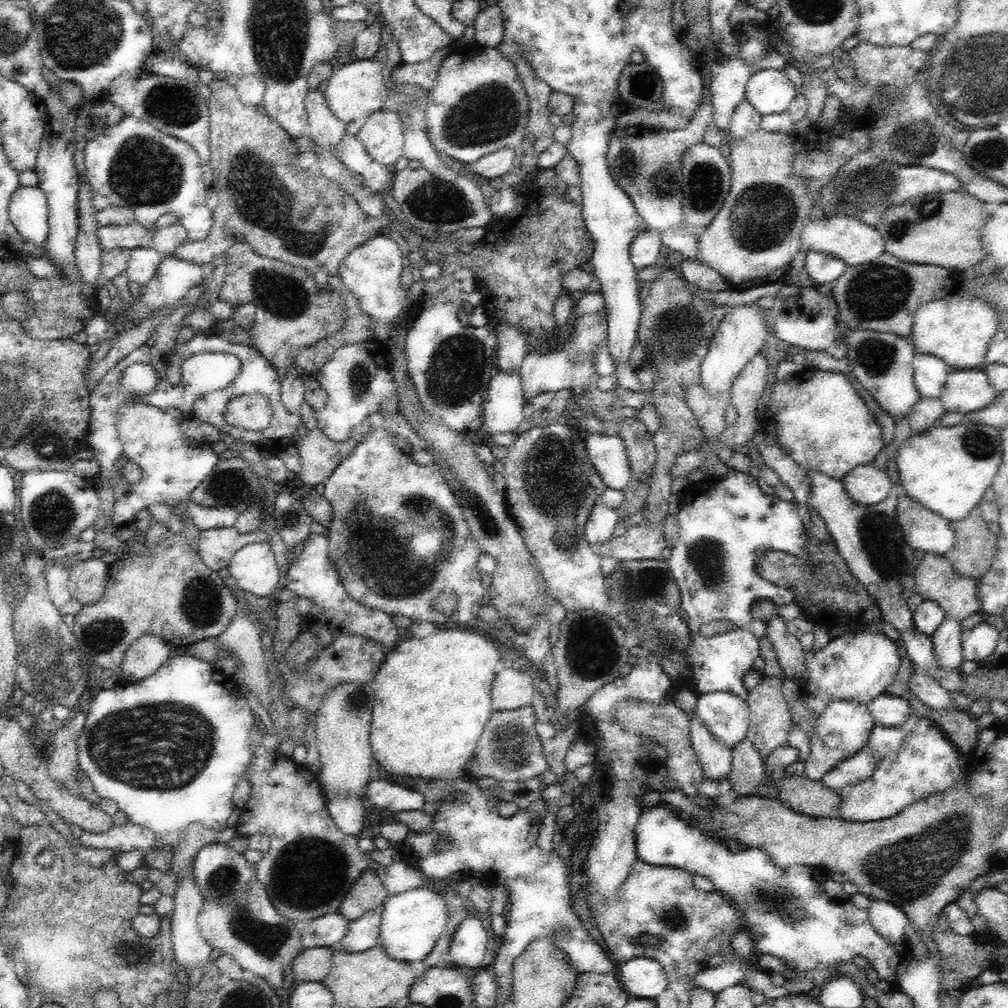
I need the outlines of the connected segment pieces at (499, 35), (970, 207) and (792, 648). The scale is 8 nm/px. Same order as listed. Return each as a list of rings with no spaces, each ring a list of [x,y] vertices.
[[[498,5],[488,6],[481,10],[473,22],[474,42],[485,47],[496,48],[503,39],[504,23],[501,8]]]
[[[961,189],[920,194],[900,202],[898,208],[890,208],[878,226],[878,232],[886,242],[886,252],[897,259],[971,274],[973,267],[987,255],[980,236],[982,226],[990,218],[991,208]]]
[[[778,611],[766,622],[766,637],[769,638],[777,654],[783,675],[799,682],[802,672],[806,670],[805,651],[802,649],[798,639],[791,635],[786,629],[785,621],[778,615]]]

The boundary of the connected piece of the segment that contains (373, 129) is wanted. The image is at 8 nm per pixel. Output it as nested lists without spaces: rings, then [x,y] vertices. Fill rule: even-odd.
[[[380,110],[367,118],[356,136],[362,141],[368,155],[378,164],[392,168],[402,156],[404,144],[403,121],[399,112]]]

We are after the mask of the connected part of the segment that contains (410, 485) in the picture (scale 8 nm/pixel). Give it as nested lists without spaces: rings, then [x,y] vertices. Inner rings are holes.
[[[384,427],[372,429],[364,435],[364,438],[354,448],[354,452],[350,454],[334,472],[330,474],[330,478],[325,482],[325,491],[323,495],[332,503],[333,517],[326,525],[326,535],[329,540],[329,557],[335,564],[338,574],[341,576],[346,593],[356,603],[362,603],[365,606],[373,608],[373,610],[380,610],[389,615],[406,616],[418,622],[434,622],[434,624],[444,624],[444,622],[458,622],[458,624],[466,624],[468,620],[476,618],[480,606],[487,601],[490,591],[484,589],[481,580],[481,572],[478,568],[477,562],[479,556],[482,554],[480,545],[472,538],[468,523],[463,515],[460,505],[456,502],[456,497],[452,493],[452,489],[446,483],[446,478],[440,473],[440,466],[438,464],[428,464],[428,466],[420,466],[414,464],[407,452],[401,450],[396,446],[396,434],[391,433]],[[390,520],[398,520],[404,524],[390,524]],[[441,593],[452,593],[458,597],[458,604],[452,614],[444,614],[442,611],[434,607],[434,600],[437,595]]]

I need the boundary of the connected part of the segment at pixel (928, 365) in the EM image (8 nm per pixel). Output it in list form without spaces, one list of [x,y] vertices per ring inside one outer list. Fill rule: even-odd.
[[[916,353],[913,357],[914,383],[922,397],[940,397],[951,370],[940,358]]]

